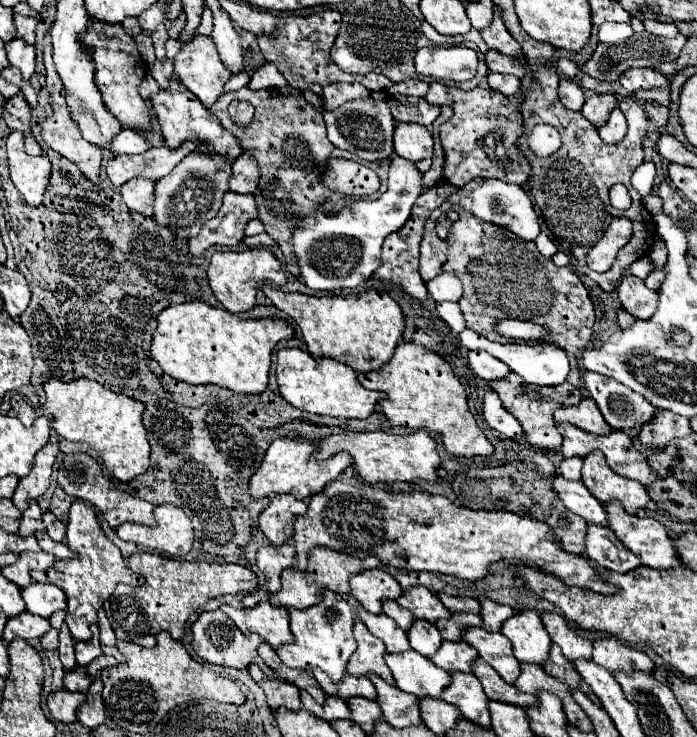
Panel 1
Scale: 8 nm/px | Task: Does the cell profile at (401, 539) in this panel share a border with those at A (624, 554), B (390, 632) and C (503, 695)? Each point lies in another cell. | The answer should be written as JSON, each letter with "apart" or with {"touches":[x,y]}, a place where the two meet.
{"A":{"touches":[590,561]},"B":"apart","C":"apart"}

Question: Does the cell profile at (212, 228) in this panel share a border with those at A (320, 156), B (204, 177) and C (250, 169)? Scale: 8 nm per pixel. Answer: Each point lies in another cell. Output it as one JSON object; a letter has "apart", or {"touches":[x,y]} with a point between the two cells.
{"A":{"touches":[255,205]},"B":{"touches":[210,219]},"C":{"touches":[240,193]}}

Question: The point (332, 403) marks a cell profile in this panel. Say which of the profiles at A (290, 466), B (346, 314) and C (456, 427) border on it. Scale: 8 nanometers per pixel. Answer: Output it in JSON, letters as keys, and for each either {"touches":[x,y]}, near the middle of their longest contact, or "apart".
{"A":"apart","B":{"touches":[332,358]},"C":{"touches":[371,389]}}

